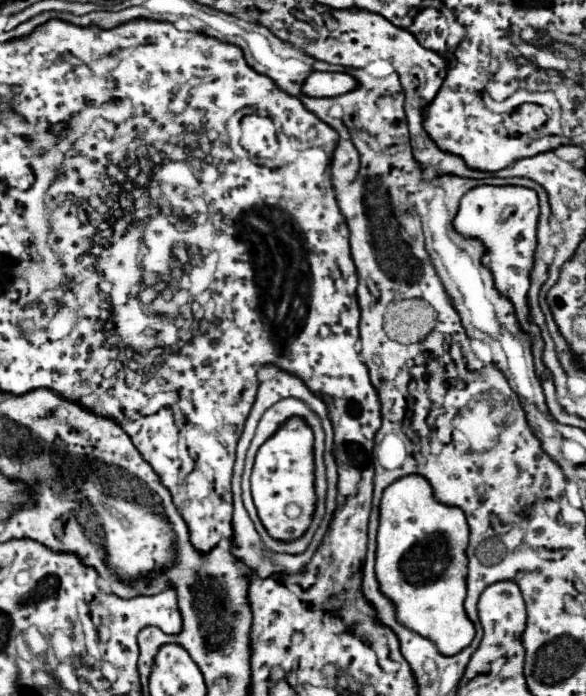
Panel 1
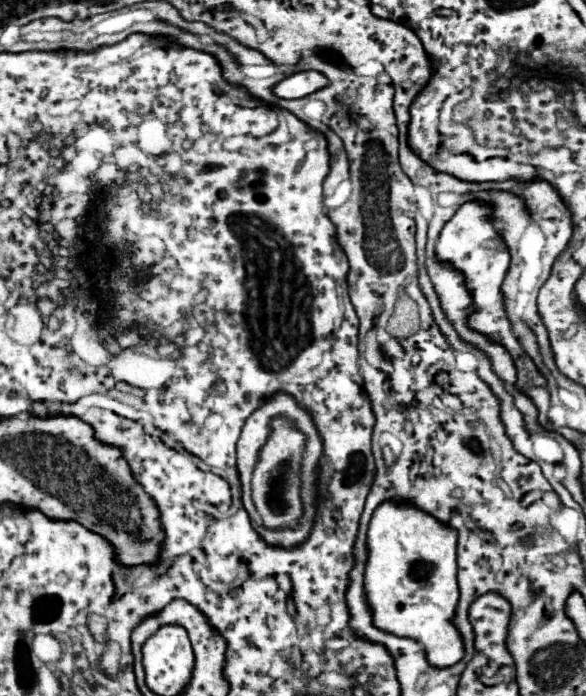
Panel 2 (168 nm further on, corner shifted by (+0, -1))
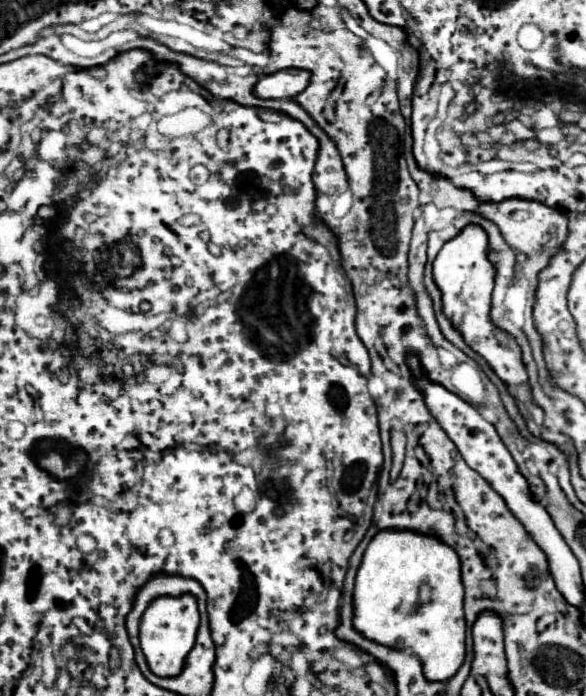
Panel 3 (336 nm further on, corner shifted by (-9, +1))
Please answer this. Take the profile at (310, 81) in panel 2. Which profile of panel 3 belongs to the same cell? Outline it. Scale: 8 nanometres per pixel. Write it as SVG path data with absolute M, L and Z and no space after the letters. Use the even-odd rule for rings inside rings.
M279 70L275 74L261 76L253 86L253 94L257 98L293 98L303 90L303 86L307 86L309 76L311 74L305 70Z

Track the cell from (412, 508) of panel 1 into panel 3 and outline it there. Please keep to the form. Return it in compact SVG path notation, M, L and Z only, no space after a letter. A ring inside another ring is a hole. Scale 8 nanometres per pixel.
M379 532L367 546L355 578L353 628L377 644L395 650L409 648L421 660L425 680L449 680L465 658L463 582L455 550L427 534ZM423 584L429 588L427 602L419 598Z

